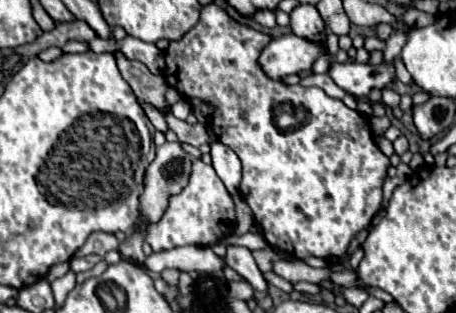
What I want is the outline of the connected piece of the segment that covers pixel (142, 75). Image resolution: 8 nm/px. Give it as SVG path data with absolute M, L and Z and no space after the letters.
M113 52L113 56L117 60L117 68L123 80L131 86L139 102L149 102L159 110L169 110L169 104L165 102L165 90L167 90L165 78L151 74L145 64L129 60L121 52Z

